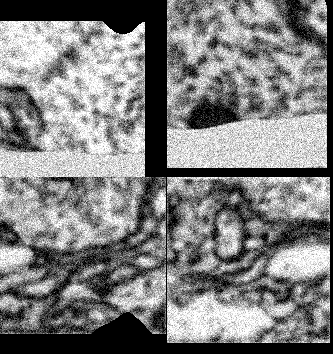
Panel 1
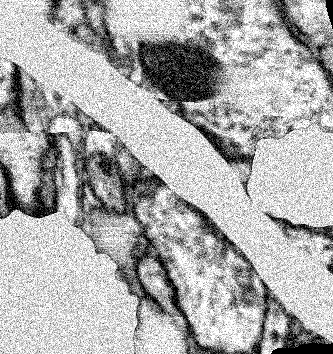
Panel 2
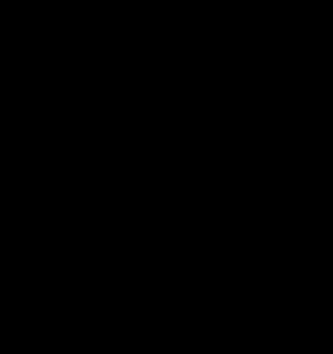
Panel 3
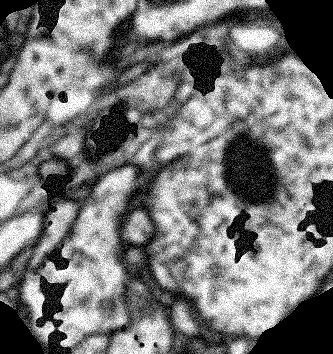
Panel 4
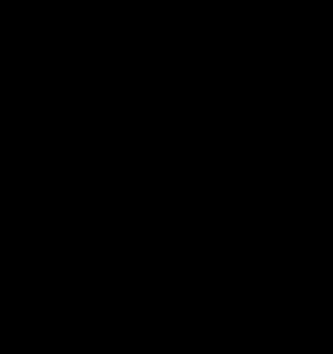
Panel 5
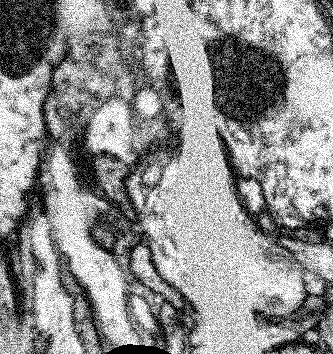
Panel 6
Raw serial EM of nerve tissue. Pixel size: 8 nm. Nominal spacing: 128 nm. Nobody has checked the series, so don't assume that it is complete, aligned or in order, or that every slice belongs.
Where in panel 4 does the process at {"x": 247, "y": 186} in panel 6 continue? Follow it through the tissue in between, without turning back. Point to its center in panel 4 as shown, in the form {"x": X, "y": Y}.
{"x": 137, "y": 229}

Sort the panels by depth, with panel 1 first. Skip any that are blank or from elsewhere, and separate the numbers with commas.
1, 4, 2, 6

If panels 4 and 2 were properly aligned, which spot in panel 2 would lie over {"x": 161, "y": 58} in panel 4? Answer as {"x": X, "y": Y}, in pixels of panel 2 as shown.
{"x": 22, "y": 80}

